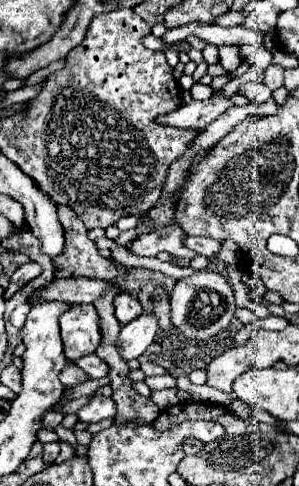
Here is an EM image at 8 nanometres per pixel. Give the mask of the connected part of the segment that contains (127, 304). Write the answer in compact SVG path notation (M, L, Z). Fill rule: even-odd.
M119 291L119 293L115 295L113 307L115 307L115 317L119 319L121 325L127 325L129 321L133 321L135 317L141 315L141 305L139 305L139 301L137 301L133 295L123 293L123 291Z

